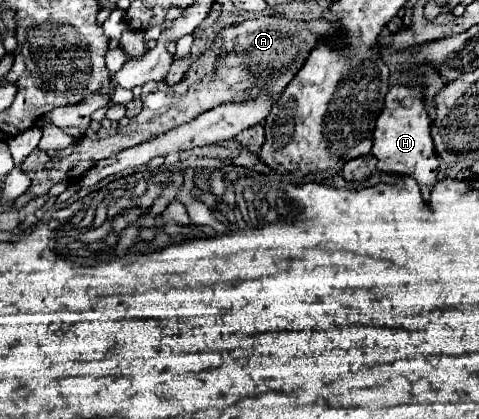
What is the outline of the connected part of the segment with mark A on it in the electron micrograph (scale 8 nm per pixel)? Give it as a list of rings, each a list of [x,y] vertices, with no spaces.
[[[259,16],[255,20],[245,20],[241,24],[229,26],[217,34],[211,50],[205,50],[187,70],[181,82],[169,86],[165,82],[147,82],[143,84],[141,102],[143,110],[135,116],[127,126],[119,128],[99,128],[99,138],[89,142],[81,138],[71,156],[65,158],[51,158],[47,152],[35,148],[37,152],[29,154],[23,162],[23,172],[31,178],[29,192],[33,198],[39,198],[49,192],[49,188],[57,182],[73,184],[83,172],[93,168],[99,160],[113,156],[127,146],[135,146],[145,142],[161,132],[167,132],[183,122],[191,122],[199,114],[227,102],[247,102],[259,98],[261,94],[279,96],[287,84],[295,78],[299,68],[303,66],[307,54],[311,52],[313,44],[327,36],[335,36],[339,28],[329,20],[311,20],[311,22],[297,22],[287,20],[281,16]]]

